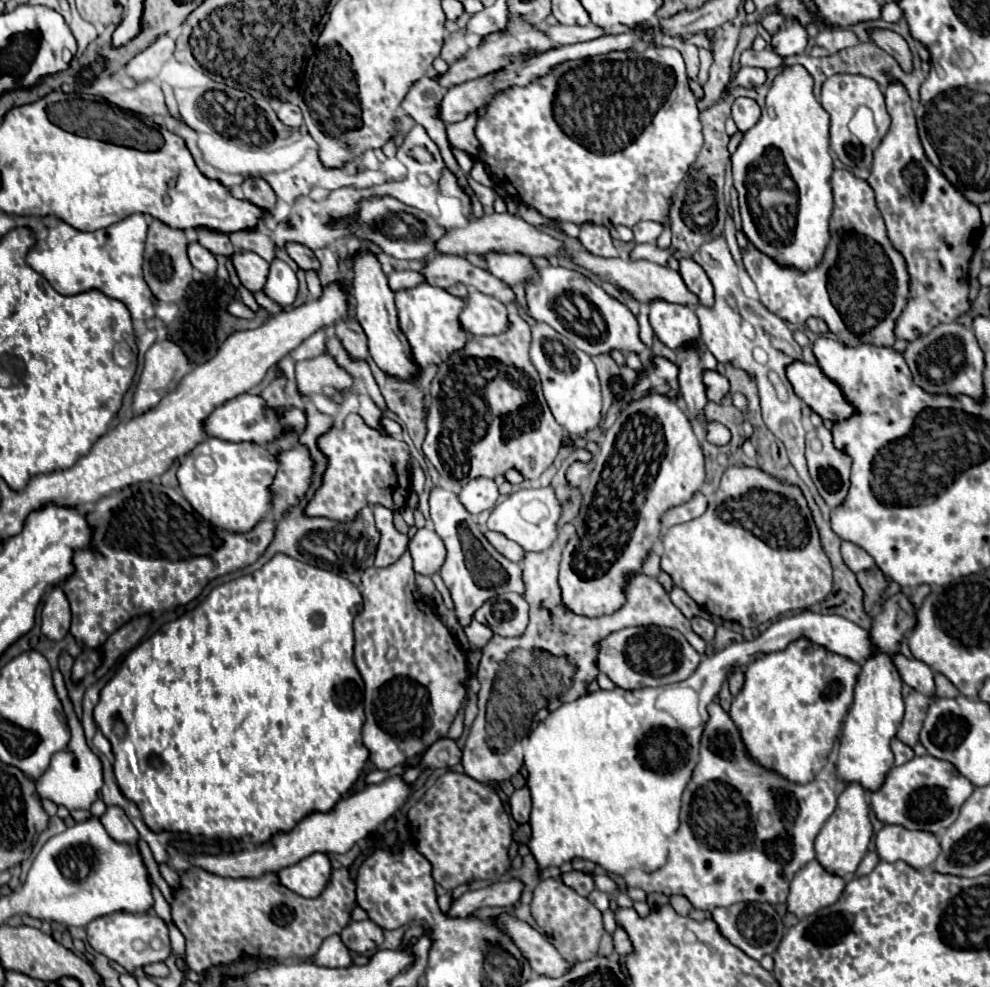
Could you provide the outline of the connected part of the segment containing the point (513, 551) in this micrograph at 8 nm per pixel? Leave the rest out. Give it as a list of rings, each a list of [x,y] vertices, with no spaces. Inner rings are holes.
[[[484,530],[484,536],[486,536],[488,542],[490,542],[502,556],[506,556],[508,560],[512,560],[512,562],[520,562],[520,558],[524,556],[522,546],[516,544],[516,542],[512,542],[512,540],[508,540],[504,534],[500,534],[500,532],[492,532],[492,530]]]

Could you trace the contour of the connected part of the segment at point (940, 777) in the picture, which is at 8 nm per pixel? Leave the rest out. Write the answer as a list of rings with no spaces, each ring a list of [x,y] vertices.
[[[926,754],[914,756],[902,766],[894,766],[888,772],[882,788],[878,792],[872,792],[870,798],[880,822],[900,824],[908,830],[928,830],[938,834],[956,820],[960,806],[966,802],[966,798],[970,798],[972,790],[972,782],[964,778],[954,764]]]

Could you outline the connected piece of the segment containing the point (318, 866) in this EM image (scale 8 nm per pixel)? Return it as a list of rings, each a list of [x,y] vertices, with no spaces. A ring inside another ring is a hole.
[[[310,854],[308,858],[302,858],[296,866],[288,866],[278,872],[280,884],[288,890],[304,896],[304,898],[316,898],[324,886],[328,884],[332,866],[326,854]]]

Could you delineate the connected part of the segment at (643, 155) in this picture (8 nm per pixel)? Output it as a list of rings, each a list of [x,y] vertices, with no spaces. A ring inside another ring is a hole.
[[[640,44],[634,50],[624,50],[624,52],[614,50],[614,52],[598,54],[598,56],[586,58],[586,60],[572,60],[572,62],[558,64],[546,76],[536,78],[534,82],[530,82],[526,86],[512,86],[512,88],[498,92],[492,98],[490,108],[484,112],[484,116],[478,118],[474,132],[476,132],[476,138],[482,148],[480,160],[490,168],[494,182],[502,190],[506,190],[510,194],[510,198],[536,208],[540,214],[544,214],[548,218],[562,220],[562,222],[574,222],[578,226],[584,222],[590,222],[590,224],[602,224],[606,228],[618,226],[618,224],[632,228],[640,220],[656,220],[662,224],[666,222],[670,196],[674,194],[678,184],[684,180],[690,166],[696,162],[698,152],[702,150],[702,144],[704,144],[698,114],[700,112],[696,106],[696,98],[688,86],[688,76],[686,76],[686,68],[684,68],[684,60],[682,60],[680,52],[674,48],[652,48],[652,46]]]

